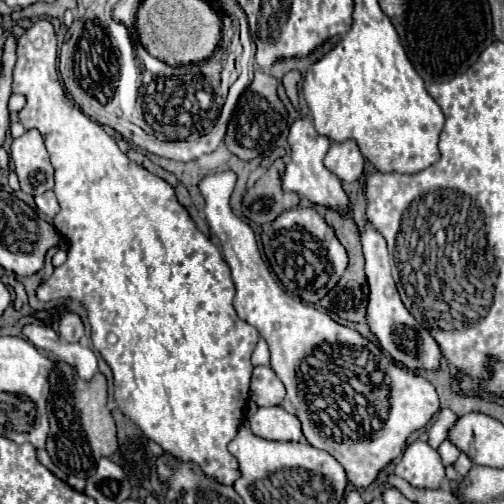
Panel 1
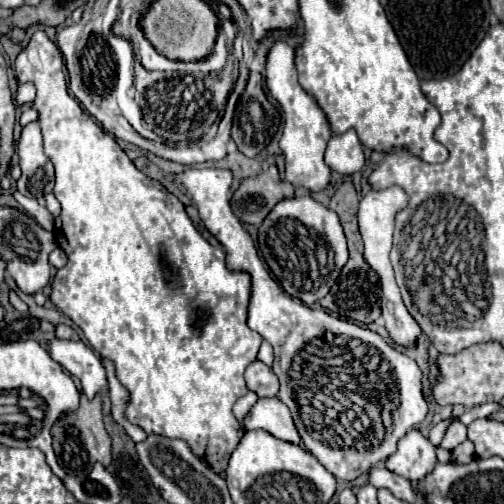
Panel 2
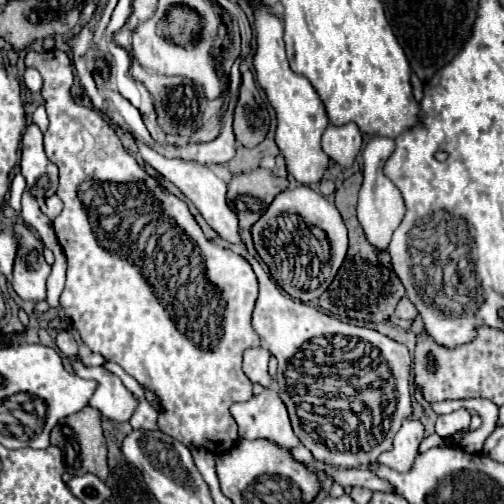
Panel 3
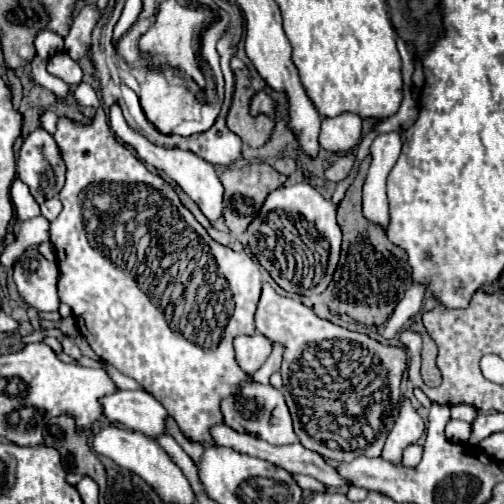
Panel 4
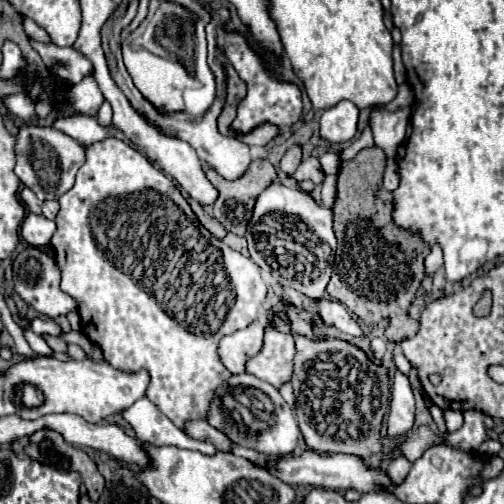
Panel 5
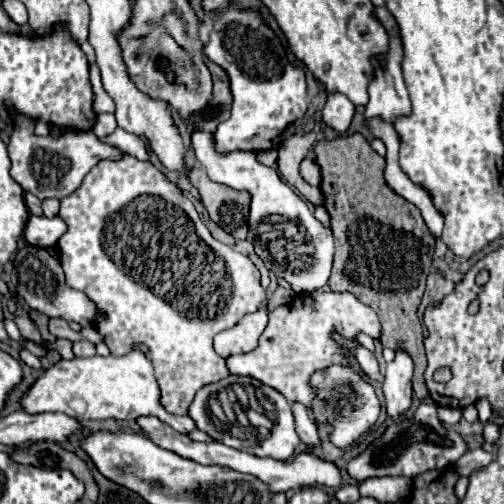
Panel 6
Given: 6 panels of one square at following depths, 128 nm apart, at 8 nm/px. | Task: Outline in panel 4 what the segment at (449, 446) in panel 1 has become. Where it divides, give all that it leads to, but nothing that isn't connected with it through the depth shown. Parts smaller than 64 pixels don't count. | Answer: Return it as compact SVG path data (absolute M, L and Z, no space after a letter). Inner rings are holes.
M454 404L454 406L450 406L450 420L472 422L474 418L476 418L476 408L472 408L468 404Z

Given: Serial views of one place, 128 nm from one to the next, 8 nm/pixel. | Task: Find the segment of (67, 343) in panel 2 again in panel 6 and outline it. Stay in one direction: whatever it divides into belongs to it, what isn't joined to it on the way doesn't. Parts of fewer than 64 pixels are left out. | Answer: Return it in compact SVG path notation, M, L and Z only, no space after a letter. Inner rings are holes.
M140 416L140 418L136 418L136 422L154 444L158 444L158 446L162 446L166 450L172 450L172 452L176 452L176 454L180 454L180 456L184 456L188 460L200 462L200 464L220 464L220 466L232 468L236 472L252 474L252 476L260 478L262 482L270 484L272 492L288 492L288 490L294 490L294 488L304 488L304 486L314 486L314 484L340 488L340 484L342 484L340 468L334 462L318 458L310 448L300 452L294 460L282 462L282 460L272 460L272 458L258 458L258 456L252 456L248 452L240 452L236 448L228 448L228 446L224 446L220 442L194 442L186 434L180 434L172 426L168 426L162 420L158 420L156 416Z

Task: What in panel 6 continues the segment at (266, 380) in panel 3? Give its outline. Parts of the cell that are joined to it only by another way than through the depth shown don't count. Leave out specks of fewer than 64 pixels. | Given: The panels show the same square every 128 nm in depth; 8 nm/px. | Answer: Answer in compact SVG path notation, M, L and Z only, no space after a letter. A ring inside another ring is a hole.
M266 308L256 310L254 314L244 316L244 320L240 324L236 324L230 330L220 332L214 338L214 350L218 356L228 358L234 354L244 354L244 352L252 352L252 348L256 348L258 338L262 336L264 328L268 322L268 312Z

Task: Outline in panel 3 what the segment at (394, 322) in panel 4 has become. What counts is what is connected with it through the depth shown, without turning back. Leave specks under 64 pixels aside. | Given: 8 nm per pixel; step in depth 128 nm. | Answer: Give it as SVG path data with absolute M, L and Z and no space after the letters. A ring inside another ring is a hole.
M402 298L402 300L398 302L398 308L396 308L396 314L398 314L400 318L408 320L408 318L414 318L414 316L416 316L416 308L412 306L412 302L410 302L408 298Z

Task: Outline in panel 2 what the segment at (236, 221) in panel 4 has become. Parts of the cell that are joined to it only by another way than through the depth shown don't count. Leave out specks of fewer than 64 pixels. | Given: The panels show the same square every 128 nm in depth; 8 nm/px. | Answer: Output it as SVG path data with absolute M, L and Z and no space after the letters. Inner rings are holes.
M272 164L256 178L242 180L240 188L232 194L232 210L242 222L260 226L268 212L286 198L294 198L294 186L284 182Z

